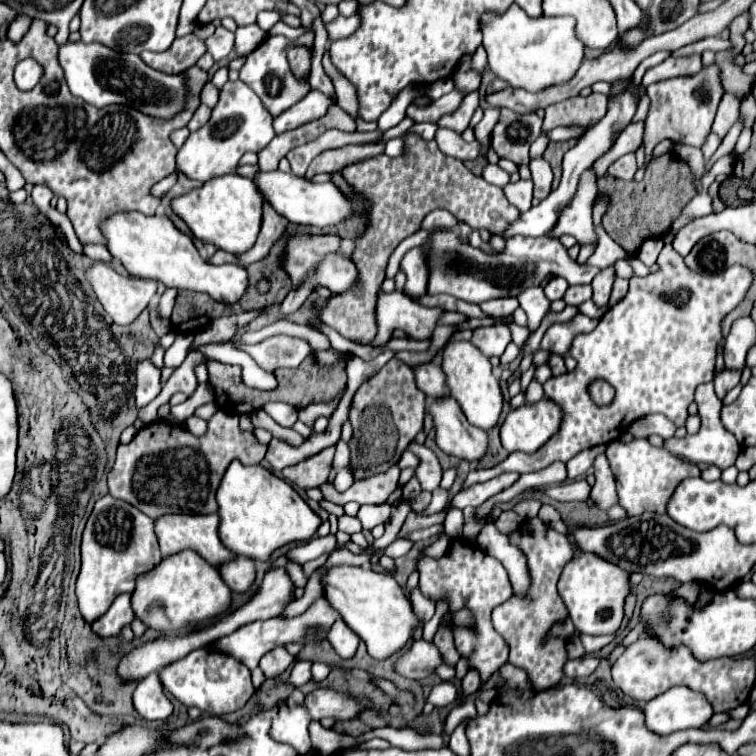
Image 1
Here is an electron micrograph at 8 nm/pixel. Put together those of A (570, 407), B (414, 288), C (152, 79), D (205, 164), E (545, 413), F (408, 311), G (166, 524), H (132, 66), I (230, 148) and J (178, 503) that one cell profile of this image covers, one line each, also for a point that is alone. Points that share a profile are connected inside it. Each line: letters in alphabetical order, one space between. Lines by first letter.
A
B
C H
D I
E
F
G
J

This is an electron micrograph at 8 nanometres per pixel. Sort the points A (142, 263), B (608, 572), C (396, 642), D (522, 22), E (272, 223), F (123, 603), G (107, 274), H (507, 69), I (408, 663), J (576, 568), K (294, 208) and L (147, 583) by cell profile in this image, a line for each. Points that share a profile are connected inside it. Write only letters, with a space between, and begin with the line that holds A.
A
B J
C
D H
E
F
G
I
K
L

